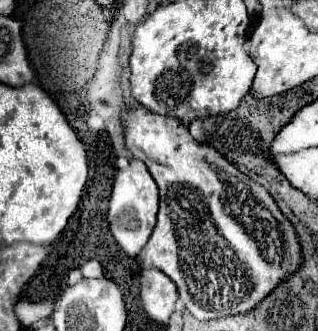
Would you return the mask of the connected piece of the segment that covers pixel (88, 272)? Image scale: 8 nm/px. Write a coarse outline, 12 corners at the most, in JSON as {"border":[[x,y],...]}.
{"border":[[89,259],[81,267],[84,278],[103,276],[103,267],[96,259]]}

